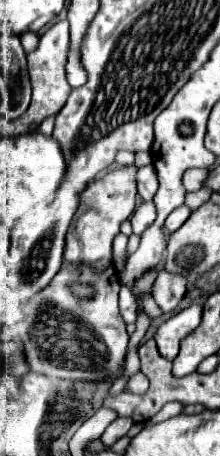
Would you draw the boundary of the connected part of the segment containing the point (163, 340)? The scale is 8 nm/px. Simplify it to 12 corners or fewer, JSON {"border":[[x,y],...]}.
{"border":[[202,306],[174,314],[154,336],[160,354],[174,360],[180,342],[202,322]]}

